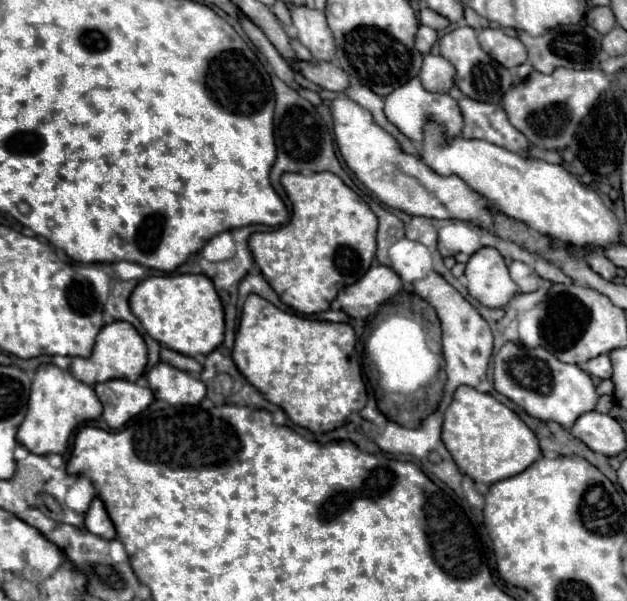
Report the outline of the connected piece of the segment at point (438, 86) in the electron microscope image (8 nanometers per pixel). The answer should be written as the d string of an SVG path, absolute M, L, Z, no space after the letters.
M425 54L419 78L429 92L449 92L455 86L455 68L443 56Z

